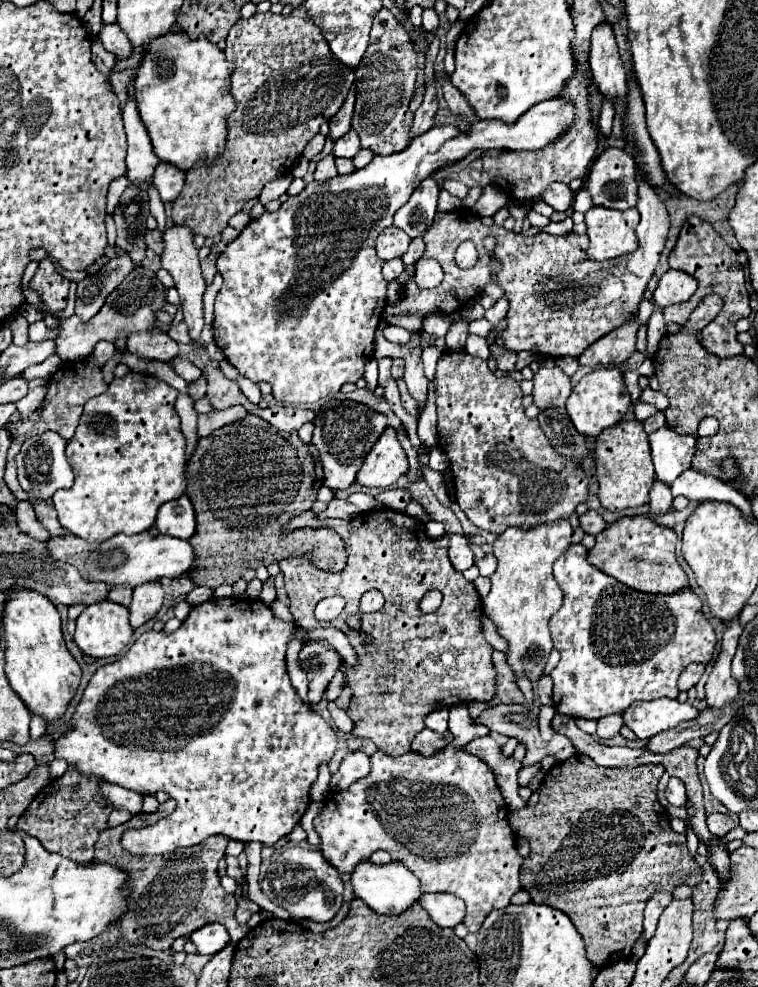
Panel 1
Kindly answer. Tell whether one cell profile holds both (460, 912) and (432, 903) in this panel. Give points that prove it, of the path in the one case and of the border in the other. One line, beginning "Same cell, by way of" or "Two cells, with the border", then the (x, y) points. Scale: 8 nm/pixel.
Same cell, by way of (446, 907)

